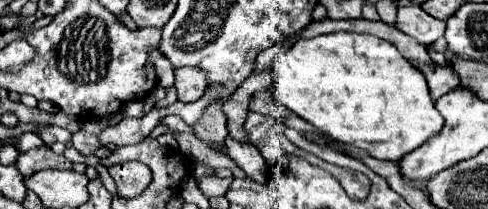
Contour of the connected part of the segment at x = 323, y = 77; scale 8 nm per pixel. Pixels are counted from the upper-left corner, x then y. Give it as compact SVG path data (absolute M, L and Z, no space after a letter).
M329 33L313 39L299 39L291 49L273 61L275 101L327 133L331 139L365 149L375 159L401 161L403 155L421 147L433 133L443 127L443 117L435 109L427 89L427 81L393 43L365 33Z

